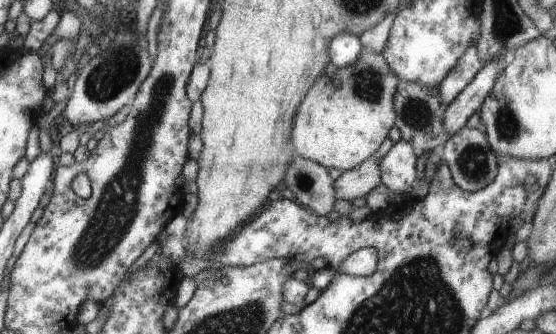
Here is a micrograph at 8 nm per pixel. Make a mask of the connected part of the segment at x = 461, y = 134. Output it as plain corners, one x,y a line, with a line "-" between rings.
465,126
455,135
452,135
441,147
442,160
452,172
452,177
462,190
476,192
485,189
493,183
498,174
498,161
496,153
488,144
487,134
477,128
467,128

